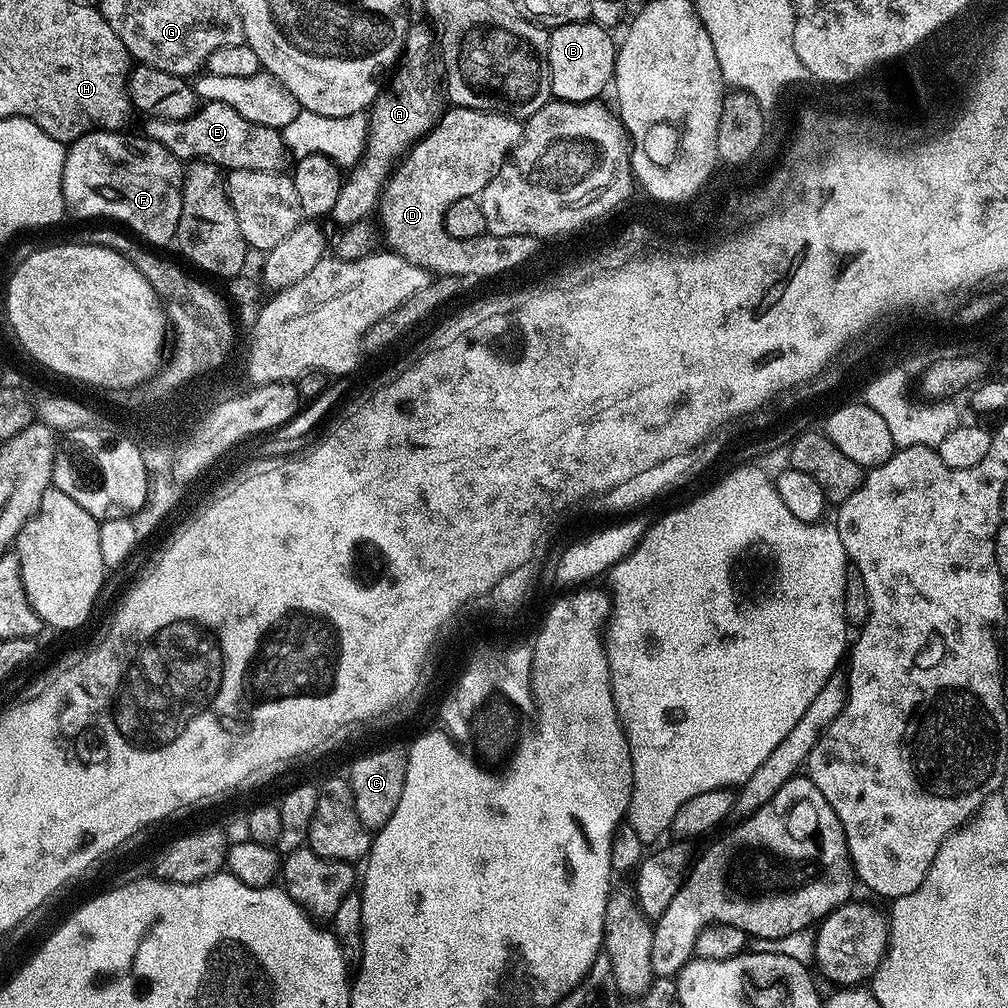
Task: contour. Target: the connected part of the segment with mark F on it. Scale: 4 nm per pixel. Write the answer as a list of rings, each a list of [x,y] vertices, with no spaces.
[[[97,130],[67,145],[62,170],[67,211],[76,216],[109,216],[109,221],[133,228],[128,230],[149,245],[171,245],[182,214],[185,165],[147,135],[124,135],[128,134]]]

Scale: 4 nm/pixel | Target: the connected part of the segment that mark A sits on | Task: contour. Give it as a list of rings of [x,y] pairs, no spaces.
[[[409,27],[403,53],[391,73],[392,85],[377,95],[367,113],[368,134],[364,141],[364,153],[361,154],[360,161],[352,165],[340,185],[338,202],[334,202],[334,210],[330,214],[338,225],[368,220],[371,212],[373,215],[377,211],[382,189],[401,156],[436,127],[436,122],[442,115],[442,92],[441,89],[439,92],[432,88],[432,44],[434,48],[434,32],[431,27]]]

